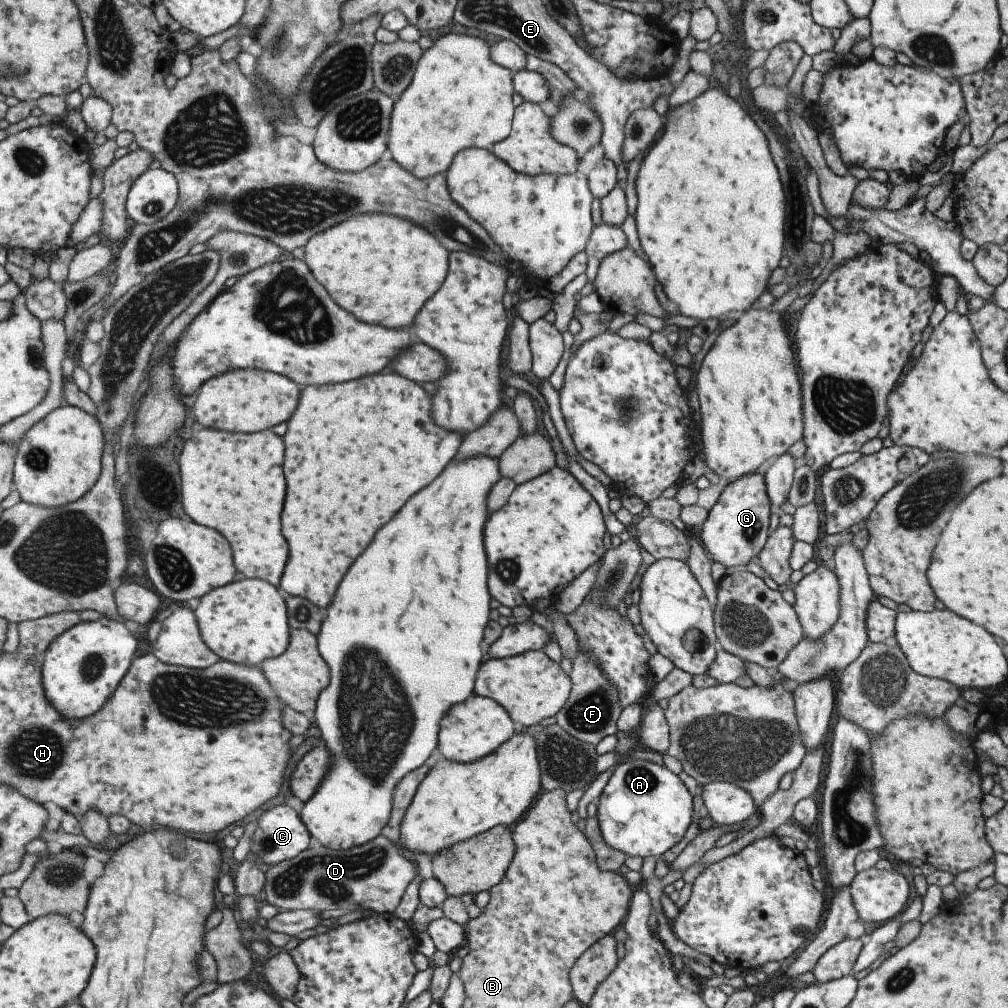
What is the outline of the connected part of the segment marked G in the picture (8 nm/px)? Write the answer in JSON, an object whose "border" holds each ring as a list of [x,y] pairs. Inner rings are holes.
{"border":[[[756,473],[737,478],[723,488],[717,502],[707,511],[699,538],[713,562],[721,564],[727,571],[756,561],[770,534],[768,517],[772,509],[763,478]]]}

